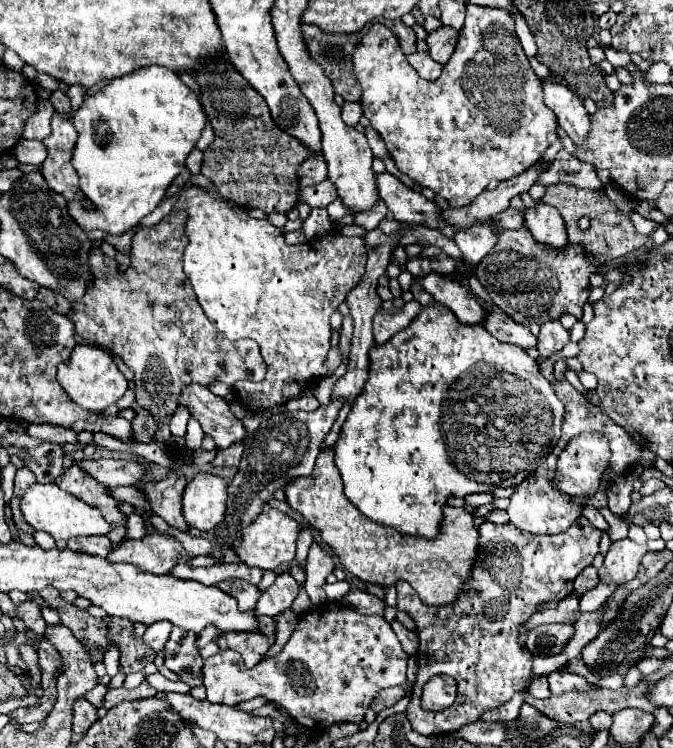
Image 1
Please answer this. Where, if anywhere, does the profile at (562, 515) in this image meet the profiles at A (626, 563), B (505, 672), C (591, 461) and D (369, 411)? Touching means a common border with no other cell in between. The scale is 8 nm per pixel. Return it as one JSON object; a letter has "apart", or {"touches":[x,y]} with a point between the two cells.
{"A":"apart","B":{"touches":[543,534]},"C":{"touches":[557,486]},"D":{"touches":[533,470]}}

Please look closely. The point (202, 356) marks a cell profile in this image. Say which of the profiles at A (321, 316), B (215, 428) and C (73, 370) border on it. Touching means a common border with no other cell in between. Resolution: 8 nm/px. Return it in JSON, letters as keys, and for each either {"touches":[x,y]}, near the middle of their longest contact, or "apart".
{"A":{"touches":[207,316]},"B":{"touches":[187,384]},"C":{"touches":[96,345]}}

